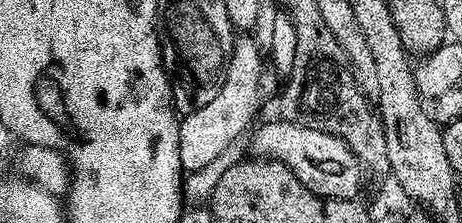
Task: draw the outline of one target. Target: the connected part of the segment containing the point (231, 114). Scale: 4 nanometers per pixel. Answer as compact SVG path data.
M244 35L237 40L236 44L232 46L232 57L228 61L228 74L226 75L226 79L222 83L222 91L218 91L218 99L214 99L210 103L206 103L206 107L198 107L198 111L194 111L193 113L186 113L183 114L179 118L180 122L180 167L181 170L187 171L189 174L196 175L199 174L201 171L207 170L204 169L207 165L212 165L215 163L216 160L219 159L220 156L223 155L224 152L227 151L228 148L231 147L232 144L235 143L236 140L239 139L240 136L243 135L244 132L247 134L249 132L248 124L251 123L252 120L256 117L256 112L260 109L260 104L264 101L264 61L266 65L266 57L260 54L260 49L258 46L255 45L254 42L251 41L251 36Z

